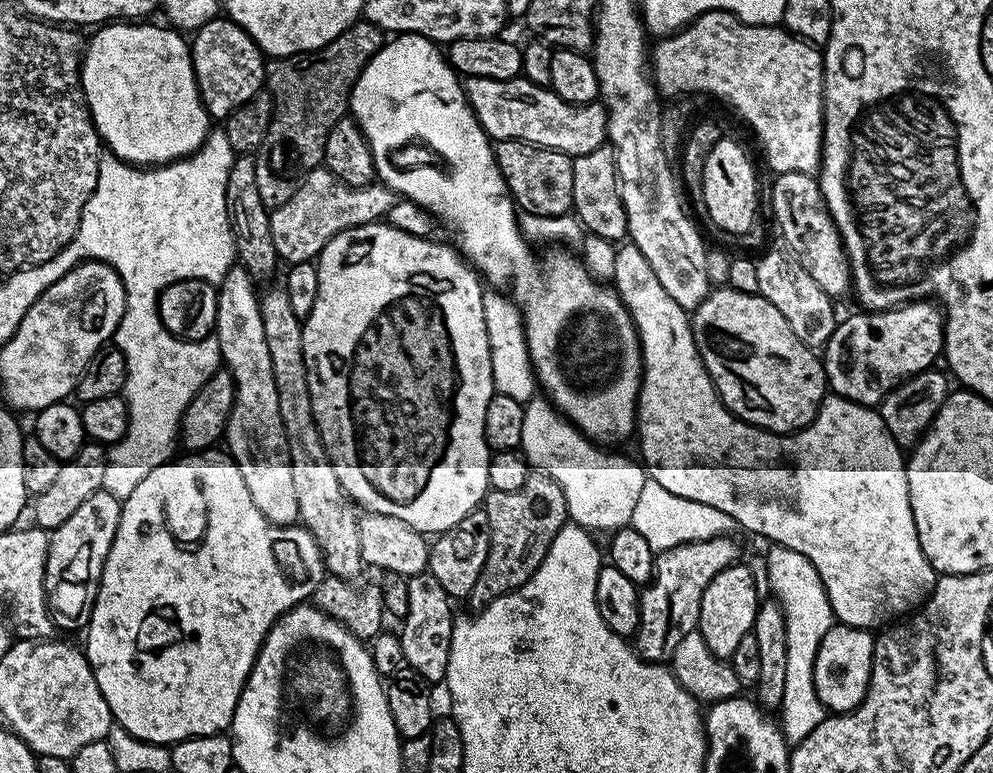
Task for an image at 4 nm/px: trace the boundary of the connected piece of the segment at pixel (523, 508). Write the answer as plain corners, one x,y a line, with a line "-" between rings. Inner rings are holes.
545,474
529,475
526,486
519,490
489,491
482,501
482,511
490,522
490,550
486,566
466,597
469,609
479,610
502,598
507,592
522,587
542,566
558,530
569,523
566,498
556,481

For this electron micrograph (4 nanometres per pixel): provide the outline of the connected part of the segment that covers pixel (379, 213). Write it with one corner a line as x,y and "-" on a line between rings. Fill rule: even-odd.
318,167
301,180
300,188
294,194
294,198
290,198
290,202
282,202
282,206
271,209
270,234
274,234
274,250
281,261
288,266
301,264
307,260
315,261
320,251
330,242
330,238
363,224
383,221
391,208
395,206
397,199
396,193
385,184
373,182
367,188
351,188
346,186
346,182
330,175
327,168

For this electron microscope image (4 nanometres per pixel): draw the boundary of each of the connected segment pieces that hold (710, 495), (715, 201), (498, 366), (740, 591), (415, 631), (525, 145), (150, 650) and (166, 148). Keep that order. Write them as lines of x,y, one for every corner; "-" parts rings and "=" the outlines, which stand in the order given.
624,242
617,247
614,276
611,283
614,285
616,293
622,298
624,305
628,307
628,312
632,315
632,321
636,324
640,335
640,353
644,359
644,375
640,378
640,399
638,401
638,436
640,432
641,456
639,459
650,479
658,482
658,486
666,486
666,490
670,490
670,494
678,494
682,498
690,498
694,502
702,502
707,506
714,506
715,509
722,510
733,519
736,526
744,527
746,531
753,532
756,536
765,536
766,539
772,540
768,542
773,545
798,550
798,554
802,554
802,558
806,558
814,566
814,570
818,570
818,578
822,578
822,586
830,598
833,617
839,623
848,625
849,628
876,630
887,625
893,619
892,615
900,618
919,608
932,595
932,588
937,582
938,573
930,566
926,554
922,554
922,546
918,542
918,530
914,526
914,514
910,510
908,466
905,453
884,428
879,411
867,404
855,404
853,400
828,394
825,395
824,403
820,405
820,410
811,424
798,432
791,434
767,432
765,428
747,424
729,408
724,407
719,394
716,393
716,387
712,385
710,374
698,354
689,313
682,306
678,306
678,302
674,302
674,298
670,298
670,294
666,294
662,282
658,282
658,274
654,274
650,262
646,262
646,254
642,254
642,250
638,250
636,244
=
725,138
710,150
706,158
706,170
704,171
704,212
718,227
724,232
733,232
740,236
743,232
748,232
752,228
752,223
756,220
756,172
752,169
752,164
748,161
748,156
744,153
744,148
740,144
735,144
731,138
=
496,290
484,293
484,317
486,334
490,342
490,366
492,386
499,395
527,402
538,392
536,374
532,370
532,359
528,356
528,340
524,337
524,318
520,309
507,295
=
744,562
729,564
706,586
702,594
700,607
700,622
698,631
715,656
720,660
728,660
738,647
738,642
747,632
752,631
756,621
756,580
=
419,572
407,577
407,581
410,590
410,610
398,628
404,663
418,674
422,674
422,678
429,684
436,686
439,685
439,680
441,683
448,674
454,623
453,601
446,594
446,590
442,590
442,582
438,582
438,578
434,578
432,572
=
521,140
495,141
496,165
506,182
509,194
521,213
529,212
535,216
566,216
572,212
572,195
574,194
574,166
572,157
553,148
543,148
=
196,454
191,458
184,458
188,460
177,459
158,466
150,470
150,474
146,474
146,478
138,482
138,486
134,486
134,494
122,501
120,525
104,563
92,617
86,625
88,665
98,682
98,690
102,690
102,698
106,698
110,706
113,721
134,734
134,738
151,744
171,746
180,740
189,740
191,736
215,736
223,733
232,723
234,710
256,661
256,655
264,645
266,634
278,617
297,604
305,603
314,594
314,590
318,590
318,582
322,582
326,575
324,557
320,554
318,542
309,534
308,529
269,522
262,510
254,506
254,498
250,498
246,478
242,478
242,470
238,470
236,461
231,458
211,460
210,457
208,454
=
109,22
93,31
80,65
84,101
111,155
137,166
170,164
203,146
210,117
200,101
189,41
168,26
137,27
134,22

